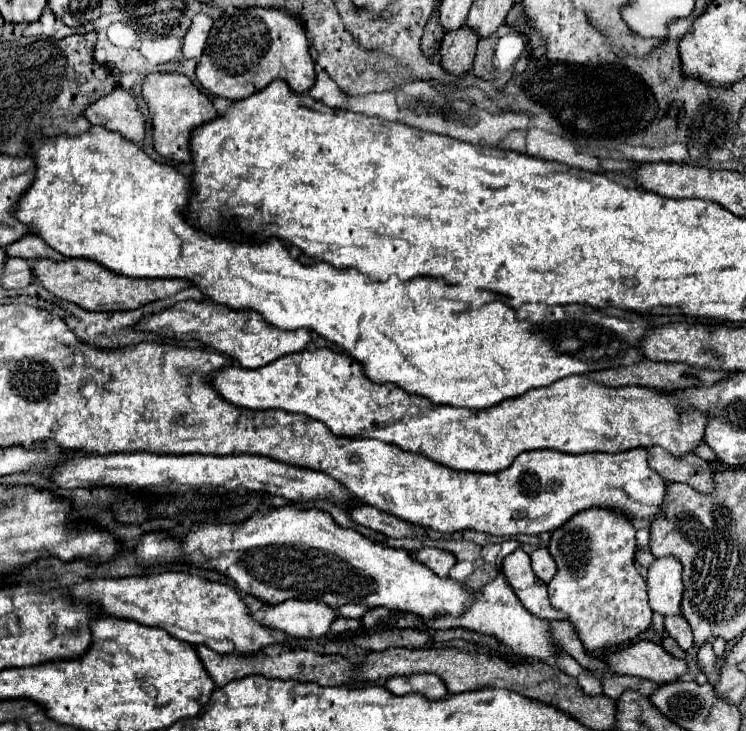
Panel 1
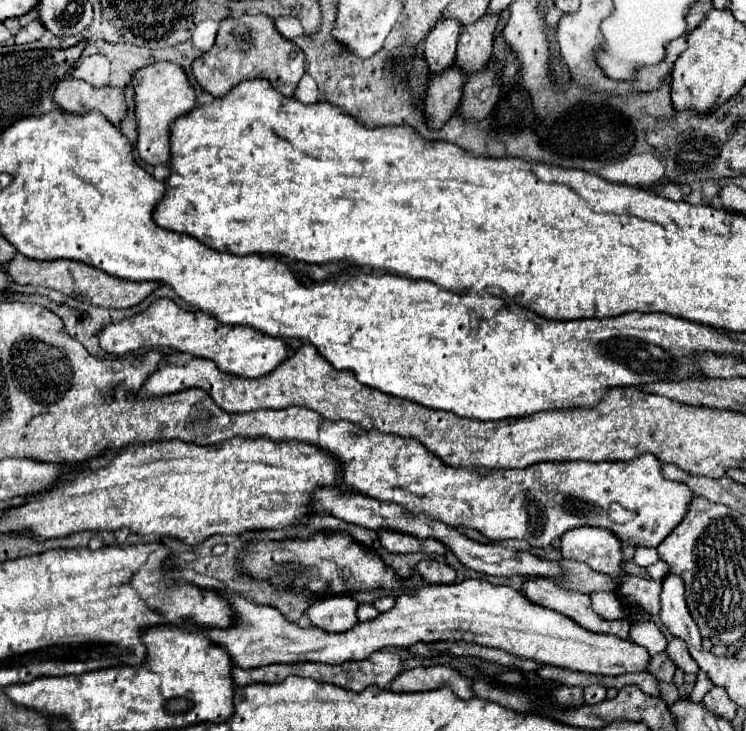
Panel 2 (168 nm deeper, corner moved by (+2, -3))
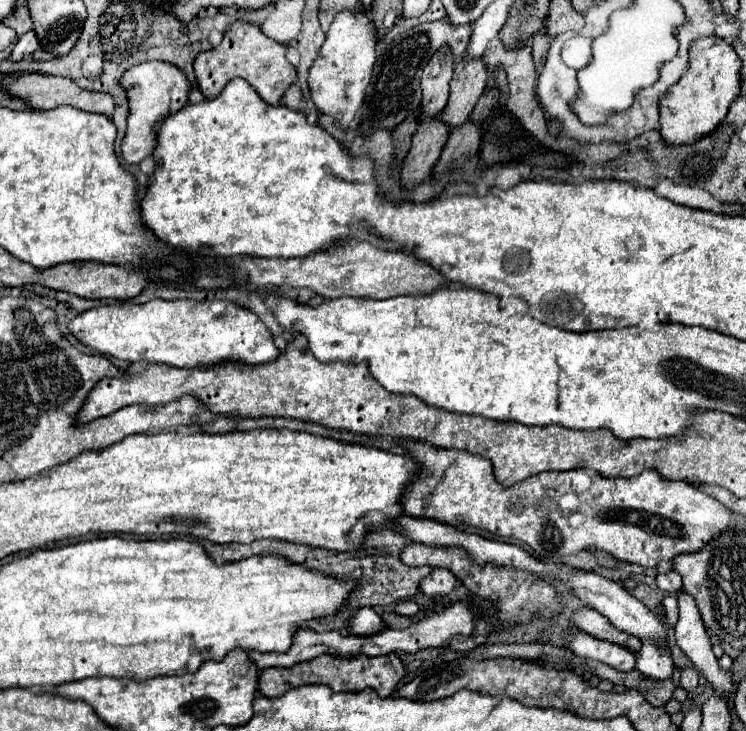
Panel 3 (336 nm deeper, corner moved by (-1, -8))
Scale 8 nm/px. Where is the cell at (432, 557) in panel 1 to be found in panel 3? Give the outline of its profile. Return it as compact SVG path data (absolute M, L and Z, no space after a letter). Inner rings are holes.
M441 568L431 570L431 574L425 576L425 580L421 580L421 592L429 598L443 598L451 594L455 586L457 586L457 578L449 570L441 570Z

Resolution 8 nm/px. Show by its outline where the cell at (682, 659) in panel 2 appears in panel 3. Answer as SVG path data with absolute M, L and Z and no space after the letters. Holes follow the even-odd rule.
M683 668L683 670L681 670L681 686L687 690L689 700L693 700L695 690L697 690L697 686L699 686L699 676L697 676L697 672L691 670L691 668Z

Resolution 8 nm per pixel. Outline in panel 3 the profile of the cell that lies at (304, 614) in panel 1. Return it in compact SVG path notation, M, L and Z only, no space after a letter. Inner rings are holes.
M359 608L355 612L355 618L351 620L349 632L357 634L357 636L373 636L383 632L387 626L381 618L381 614L377 614L373 608Z

